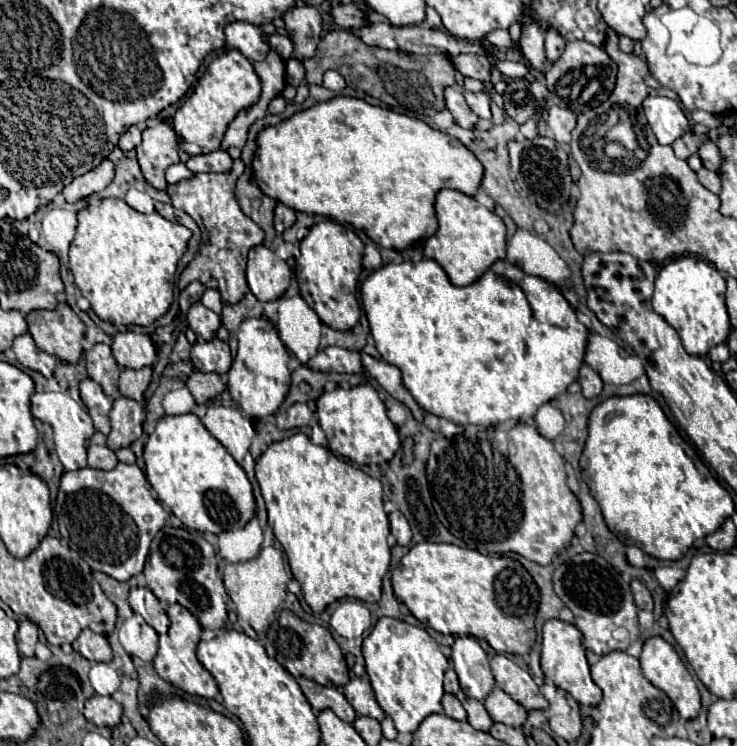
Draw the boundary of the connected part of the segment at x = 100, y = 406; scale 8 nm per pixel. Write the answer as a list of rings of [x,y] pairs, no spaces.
[[[90,378],[82,380],[82,384],[80,384],[80,396],[82,396],[82,402],[88,408],[88,414],[90,414],[92,422],[94,422],[94,428],[98,432],[102,432],[102,434],[110,434],[108,412],[112,408],[112,398],[106,396],[102,392],[102,388],[94,380],[90,380]]]

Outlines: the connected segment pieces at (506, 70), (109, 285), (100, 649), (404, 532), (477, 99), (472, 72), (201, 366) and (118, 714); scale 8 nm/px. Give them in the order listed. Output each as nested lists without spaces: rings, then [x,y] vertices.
[[[498,60],[496,70],[506,76],[506,78],[524,78],[530,72],[530,66],[524,62],[508,62],[508,60]]]
[[[102,198],[96,206],[86,206],[78,212],[78,226],[74,240],[70,244],[70,272],[74,274],[74,284],[82,292],[84,298],[92,304],[92,310],[102,318],[116,326],[148,326],[156,318],[164,316],[172,304],[174,294],[170,294],[170,284],[174,288],[174,276],[178,260],[184,256],[188,248],[188,240],[192,238],[192,230],[182,224],[170,222],[162,218],[158,212],[146,216],[134,212],[120,198]]]
[[[82,630],[76,642],[78,642],[78,652],[86,660],[90,662],[110,662],[112,660],[112,652],[110,652],[110,644],[106,636],[90,632],[90,630]]]
[[[394,510],[390,514],[390,530],[392,530],[392,536],[396,538],[396,544],[400,544],[400,546],[408,546],[410,544],[412,532],[410,532],[408,520],[404,518],[404,514],[400,510]]]
[[[466,92],[464,98],[466,98],[468,106],[478,114],[478,118],[492,120],[492,114],[490,114],[490,98],[488,98],[488,94],[484,94],[484,92],[476,92],[476,94]]]
[[[462,54],[462,56],[456,56],[452,62],[454,62],[454,68],[460,70],[464,76],[470,76],[476,80],[488,80],[490,78],[492,64],[484,56]]]
[[[212,338],[208,342],[196,342],[190,352],[190,360],[200,372],[216,372],[226,374],[232,364],[230,348],[226,342]]]
[[[94,694],[92,698],[86,700],[86,708],[84,708],[84,716],[88,722],[96,724],[98,728],[100,726],[116,726],[120,724],[120,718],[122,718],[122,706],[112,700],[110,696],[98,696]]]

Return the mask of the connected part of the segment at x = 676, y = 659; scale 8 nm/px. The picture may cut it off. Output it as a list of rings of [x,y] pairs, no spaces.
[[[650,638],[644,642],[642,654],[640,654],[640,666],[644,676],[662,692],[668,694],[668,698],[674,702],[680,718],[684,720],[694,720],[700,714],[700,692],[696,688],[696,682],[692,680],[688,668],[682,664],[680,656],[676,654],[676,650],[662,638]]]

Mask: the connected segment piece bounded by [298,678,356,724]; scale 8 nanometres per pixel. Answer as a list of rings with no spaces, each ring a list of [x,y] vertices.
[[[298,678],[298,684],[300,684],[300,690],[304,692],[306,700],[310,702],[314,714],[322,712],[324,708],[330,708],[340,720],[352,724],[354,718],[356,718],[356,712],[354,708],[348,704],[348,700],[344,698],[344,694],[336,688],[326,688],[326,686],[320,686],[308,678]]]

